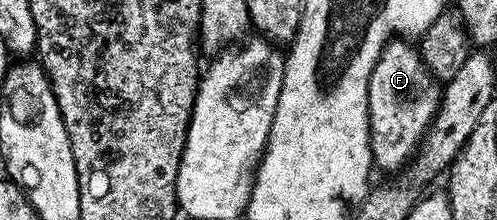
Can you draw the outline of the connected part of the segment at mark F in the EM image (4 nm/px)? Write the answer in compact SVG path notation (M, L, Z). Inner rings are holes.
M393 39L382 49L375 67L371 71L369 80L369 146L373 152L373 164L379 170L386 169L389 175L396 174L409 164L414 153L417 152L424 136L429 132L434 110L421 109L415 113L411 109L397 109L400 105L430 105L436 107L441 104L442 86L436 77L430 73L416 48L413 49L408 40Z

